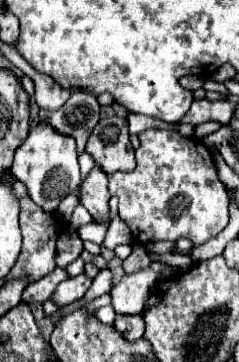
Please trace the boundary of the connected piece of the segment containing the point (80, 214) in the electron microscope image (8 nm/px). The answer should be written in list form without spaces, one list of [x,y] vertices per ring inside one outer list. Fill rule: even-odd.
[[[79,203],[79,205],[75,208],[71,216],[69,224],[70,227],[73,230],[77,231],[80,227],[91,223],[95,223],[92,216],[87,211],[87,209],[85,209],[85,207],[83,207],[83,205]]]

